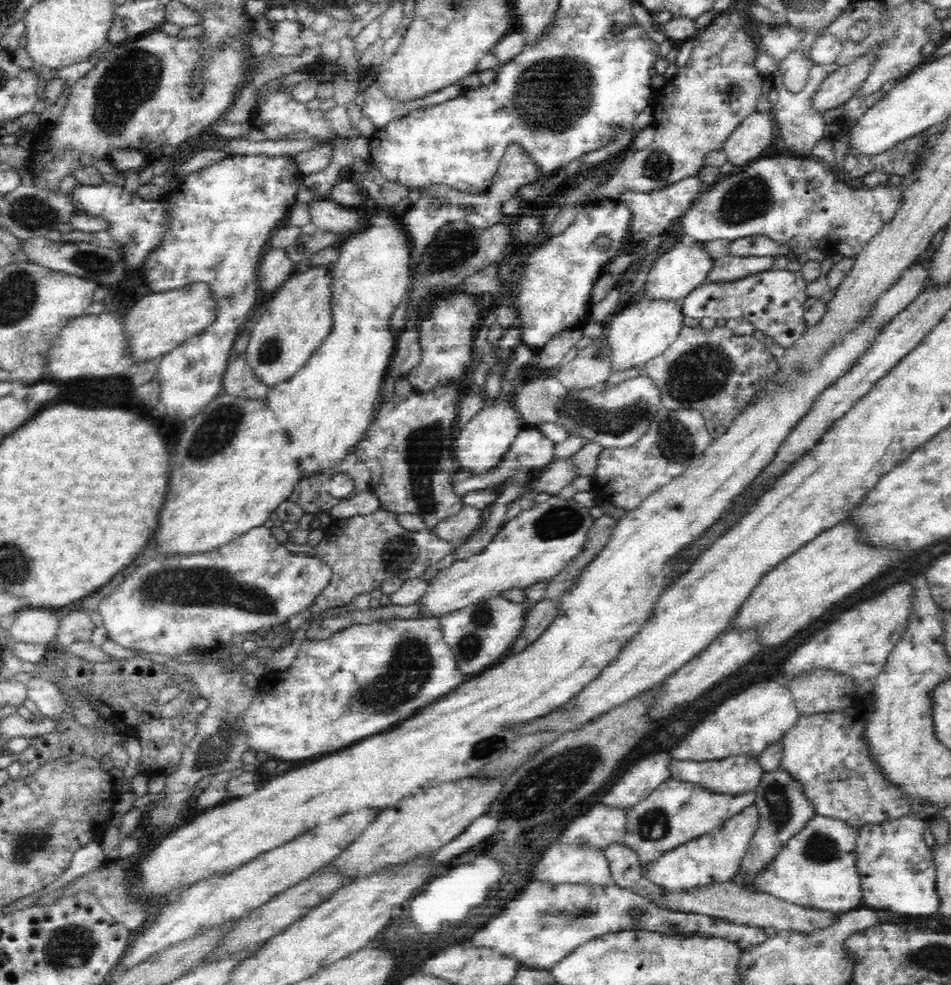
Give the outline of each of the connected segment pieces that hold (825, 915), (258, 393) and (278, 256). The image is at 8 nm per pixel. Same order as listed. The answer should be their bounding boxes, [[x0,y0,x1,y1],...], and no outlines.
[[668,881,848,933],[221,356,267,401],[256,249,298,293]]

